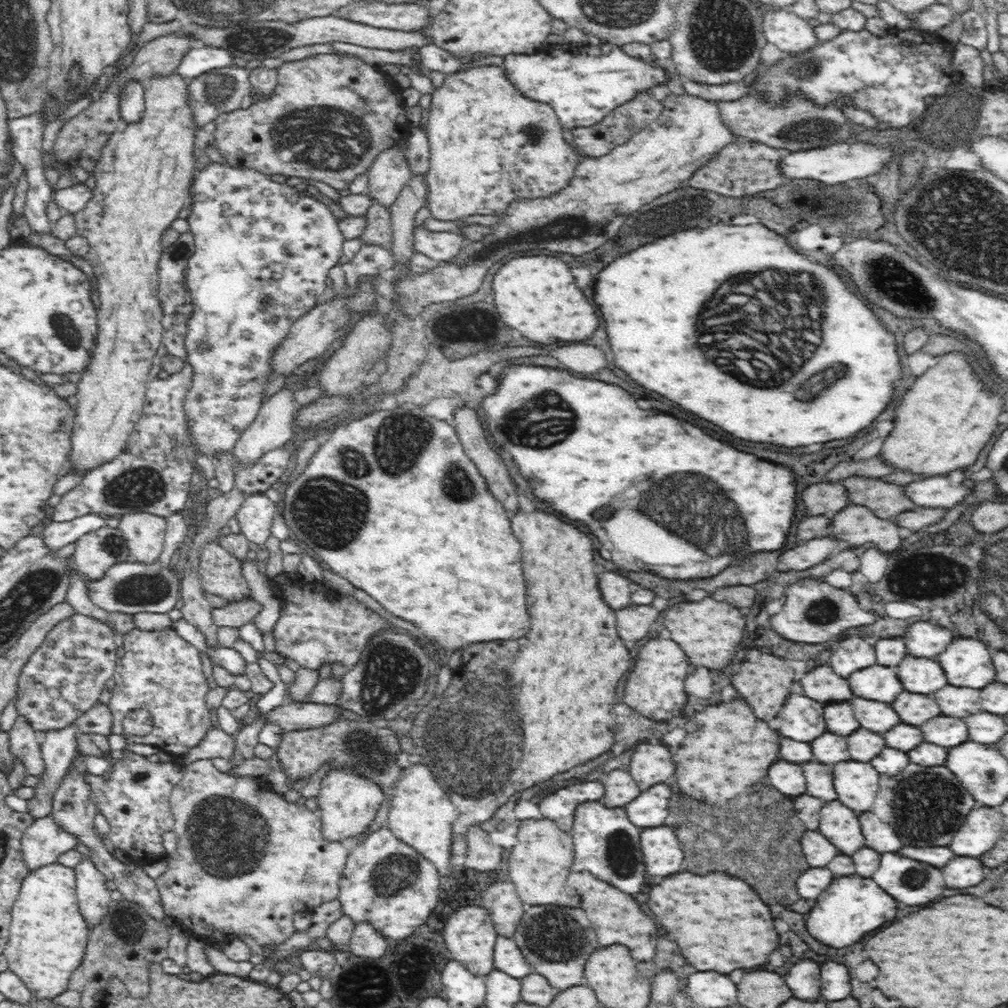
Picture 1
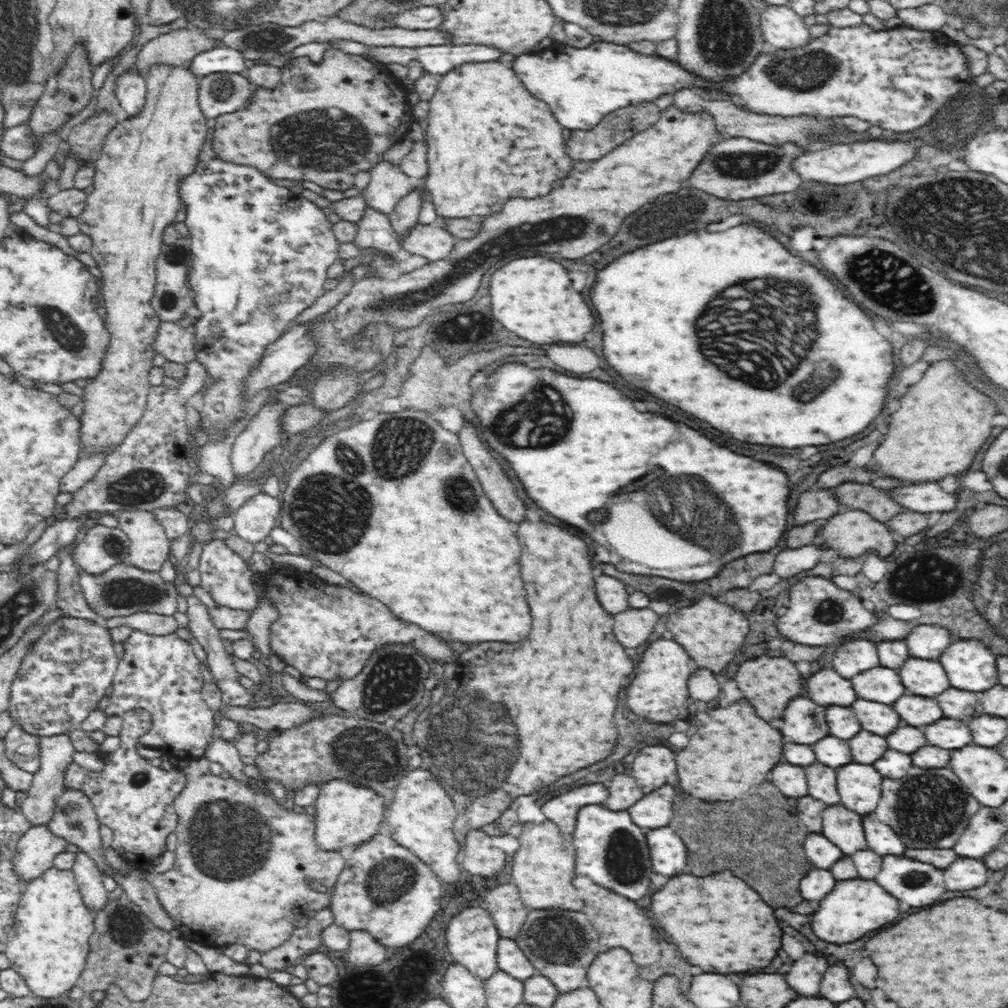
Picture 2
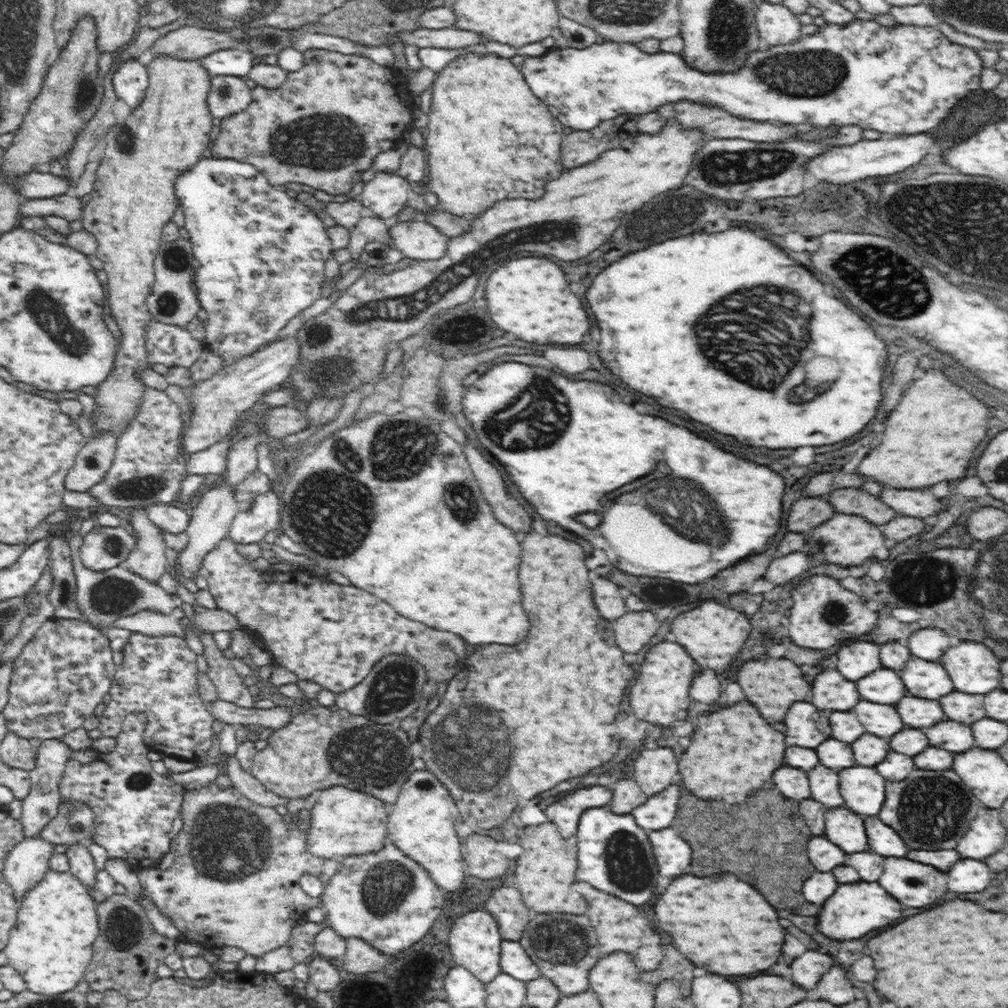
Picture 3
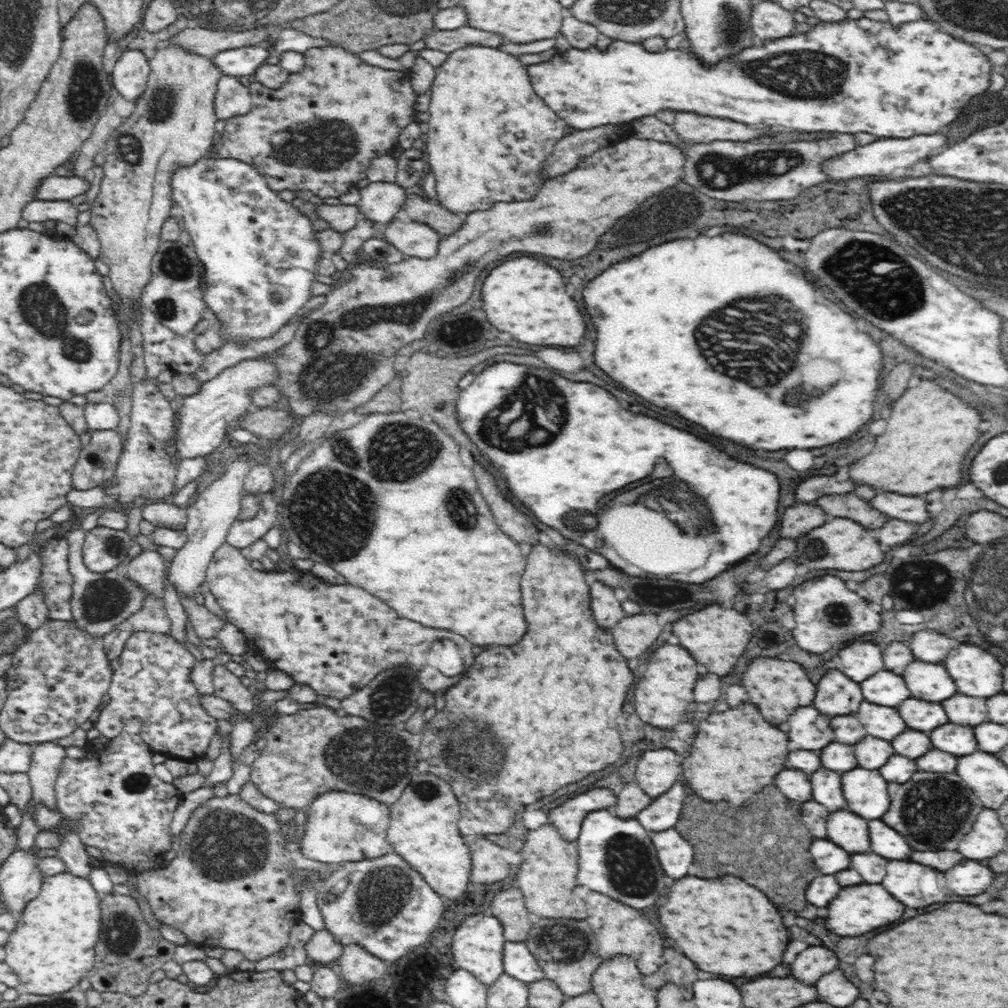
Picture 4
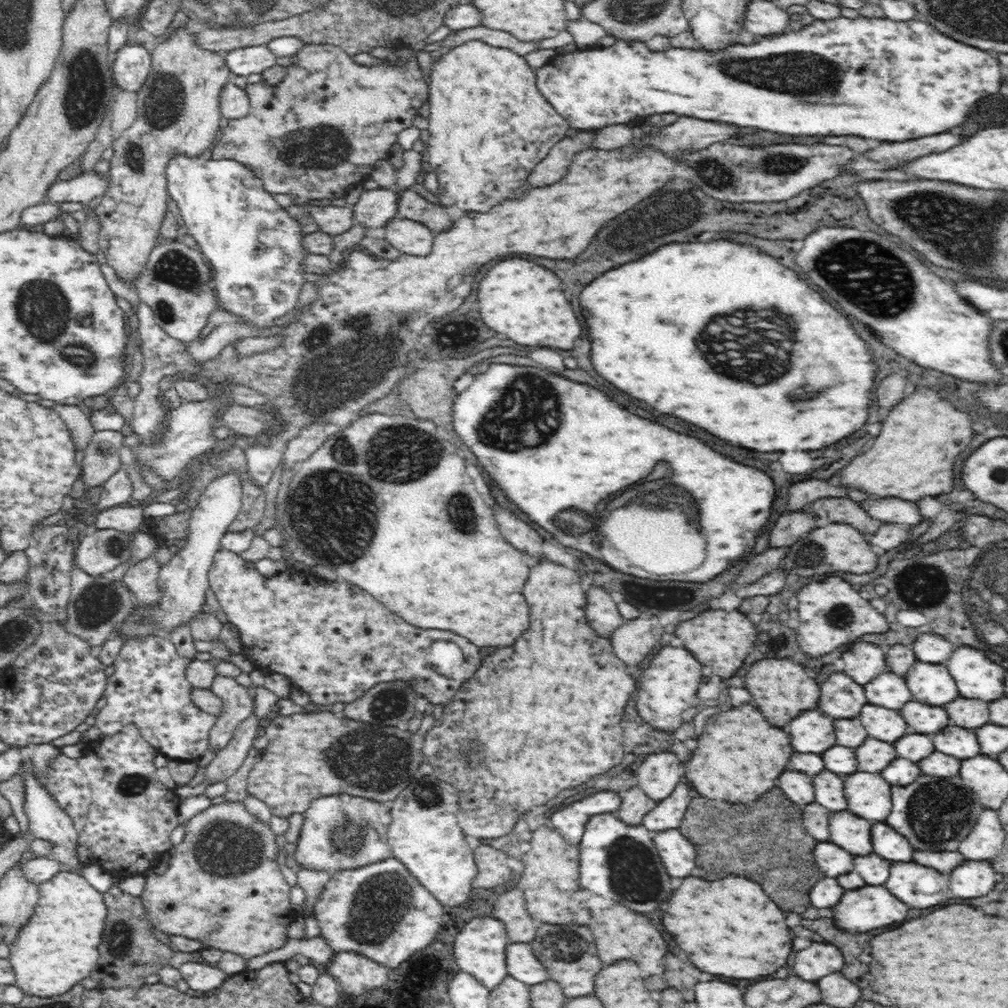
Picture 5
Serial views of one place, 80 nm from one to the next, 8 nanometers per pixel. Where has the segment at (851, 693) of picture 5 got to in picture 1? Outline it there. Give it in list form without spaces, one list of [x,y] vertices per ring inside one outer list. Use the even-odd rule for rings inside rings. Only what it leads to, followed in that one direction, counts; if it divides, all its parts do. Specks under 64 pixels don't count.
[[[818,666],[810,670],[802,680],[802,694],[808,698],[827,704],[830,702],[850,701],[853,697],[846,680],[842,680],[830,666]]]

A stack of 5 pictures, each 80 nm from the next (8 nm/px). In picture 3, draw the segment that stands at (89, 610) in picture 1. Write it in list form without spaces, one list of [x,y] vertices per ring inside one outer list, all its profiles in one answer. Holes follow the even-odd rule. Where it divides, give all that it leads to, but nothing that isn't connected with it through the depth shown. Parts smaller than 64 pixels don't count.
[[[54,537],[49,542],[49,547],[53,585],[47,598],[54,606],[54,616],[65,619],[84,619],[77,603],[77,580],[68,539]]]

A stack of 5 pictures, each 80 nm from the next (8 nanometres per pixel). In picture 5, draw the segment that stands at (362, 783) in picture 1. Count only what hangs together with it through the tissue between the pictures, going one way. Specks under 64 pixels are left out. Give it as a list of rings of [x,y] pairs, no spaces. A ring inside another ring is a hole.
[[[345,793],[328,794],[313,801],[303,816],[304,826],[295,851],[300,870],[358,869],[393,856],[388,844],[391,810],[386,803]]]

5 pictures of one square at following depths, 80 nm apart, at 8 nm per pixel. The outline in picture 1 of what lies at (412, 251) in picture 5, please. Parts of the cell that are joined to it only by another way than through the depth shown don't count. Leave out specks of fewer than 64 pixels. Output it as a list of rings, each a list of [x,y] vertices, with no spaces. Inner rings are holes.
[[[422,226],[415,228],[413,239],[416,253],[425,254],[440,263],[452,262],[470,242],[460,232],[430,232]]]

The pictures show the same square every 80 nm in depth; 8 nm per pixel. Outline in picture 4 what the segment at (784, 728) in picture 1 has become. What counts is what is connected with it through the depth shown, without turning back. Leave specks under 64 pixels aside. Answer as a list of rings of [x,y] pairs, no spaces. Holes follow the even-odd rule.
[[[804,706],[804,710],[796,710],[792,718],[788,718],[788,748],[790,750],[820,750],[836,740],[830,718],[820,714],[812,706]]]

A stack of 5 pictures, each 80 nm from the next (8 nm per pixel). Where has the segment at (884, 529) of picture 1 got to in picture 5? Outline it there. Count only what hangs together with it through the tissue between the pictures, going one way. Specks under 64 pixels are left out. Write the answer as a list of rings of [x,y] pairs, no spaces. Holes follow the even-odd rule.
[[[832,522],[824,527],[816,527],[805,534],[804,542],[816,544],[824,552],[822,562],[814,568],[816,574],[830,574],[830,572],[866,574],[866,572],[876,570],[878,566],[879,556],[872,552],[870,543],[865,539],[865,535],[844,522]]]

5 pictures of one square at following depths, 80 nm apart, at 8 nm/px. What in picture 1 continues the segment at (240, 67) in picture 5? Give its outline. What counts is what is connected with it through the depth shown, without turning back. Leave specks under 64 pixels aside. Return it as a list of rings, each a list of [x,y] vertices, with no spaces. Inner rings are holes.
[[[194,46],[180,58],[180,64],[176,66],[175,72],[185,79],[191,79],[199,74],[207,73],[220,66],[232,66],[234,57],[231,51],[222,48]]]

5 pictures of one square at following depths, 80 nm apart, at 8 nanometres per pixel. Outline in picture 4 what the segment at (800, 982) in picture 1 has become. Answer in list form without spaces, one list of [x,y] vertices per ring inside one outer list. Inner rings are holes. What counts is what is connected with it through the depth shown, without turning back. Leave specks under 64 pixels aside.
[[[826,947],[822,948],[806,948],[792,964],[792,976],[800,978],[800,982],[808,982],[810,986],[816,984],[820,980],[820,976],[832,972],[838,968],[839,960],[836,953],[833,953]]]

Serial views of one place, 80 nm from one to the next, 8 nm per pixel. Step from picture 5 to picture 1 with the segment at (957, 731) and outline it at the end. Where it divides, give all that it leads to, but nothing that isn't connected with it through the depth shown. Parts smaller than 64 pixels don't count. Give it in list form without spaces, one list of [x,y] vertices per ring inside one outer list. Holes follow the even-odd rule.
[[[940,716],[932,722],[926,722],[924,726],[920,726],[924,732],[924,740],[938,744],[938,746],[958,746],[962,742],[968,740],[968,730],[962,718],[948,718],[948,716]]]

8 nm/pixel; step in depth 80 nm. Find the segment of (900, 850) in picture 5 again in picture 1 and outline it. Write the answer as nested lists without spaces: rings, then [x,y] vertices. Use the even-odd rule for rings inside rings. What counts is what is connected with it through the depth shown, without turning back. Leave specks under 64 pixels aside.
[[[863,812],[858,814],[860,824],[862,824],[862,832],[866,838],[866,846],[878,850],[878,852],[898,852],[902,848],[900,838],[896,836],[896,832],[880,822],[880,818],[876,818],[876,814],[872,812]]]

